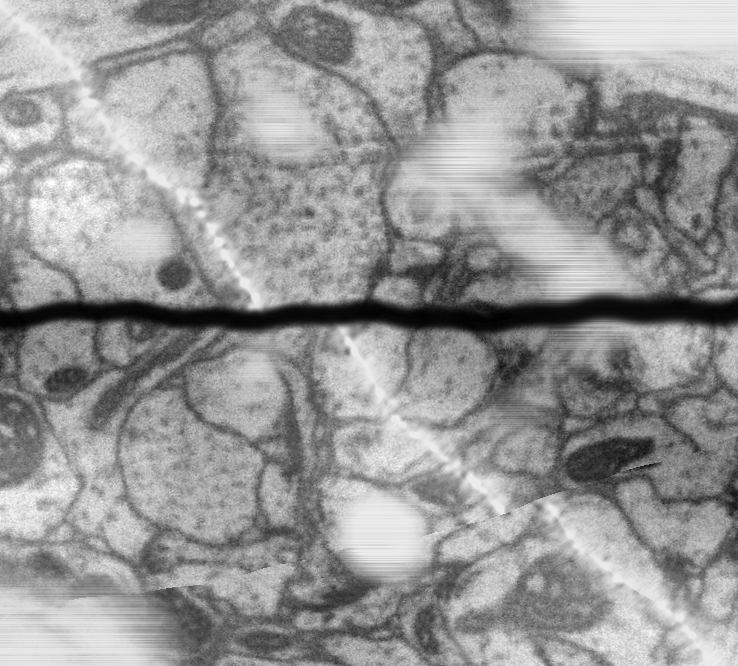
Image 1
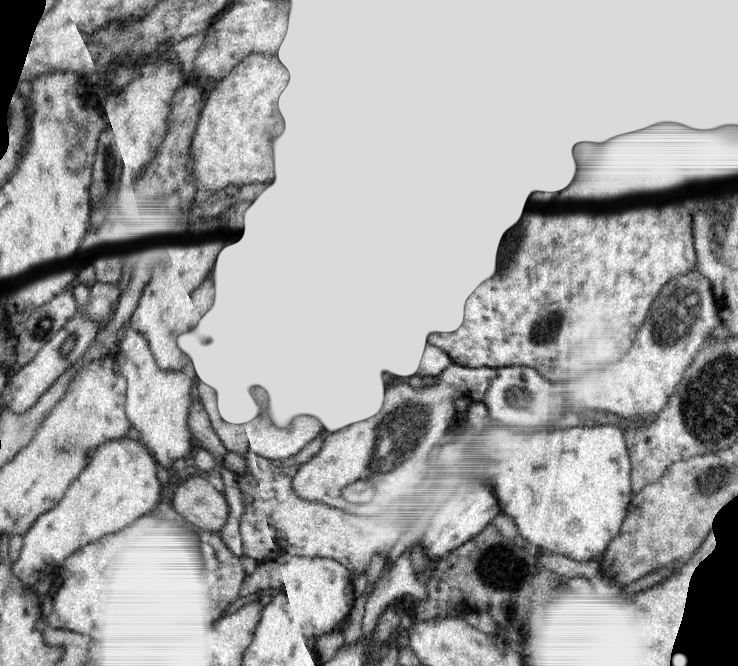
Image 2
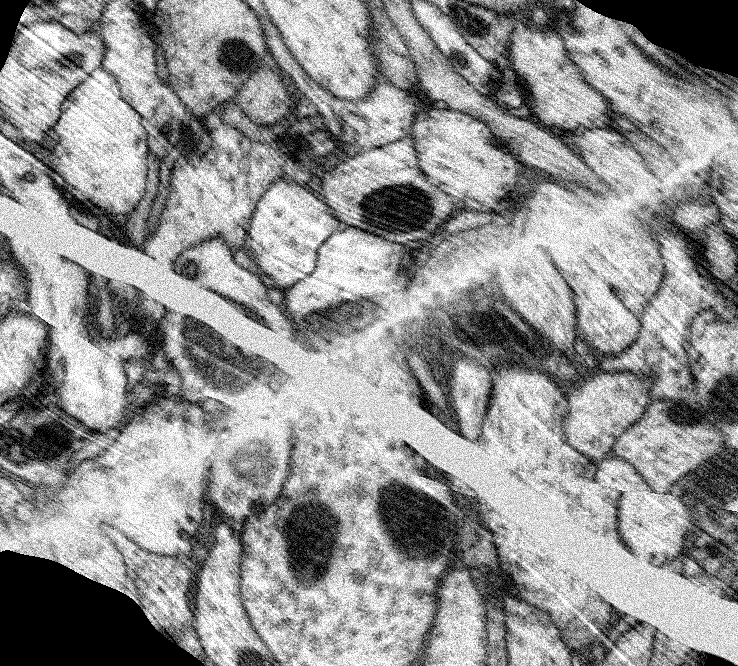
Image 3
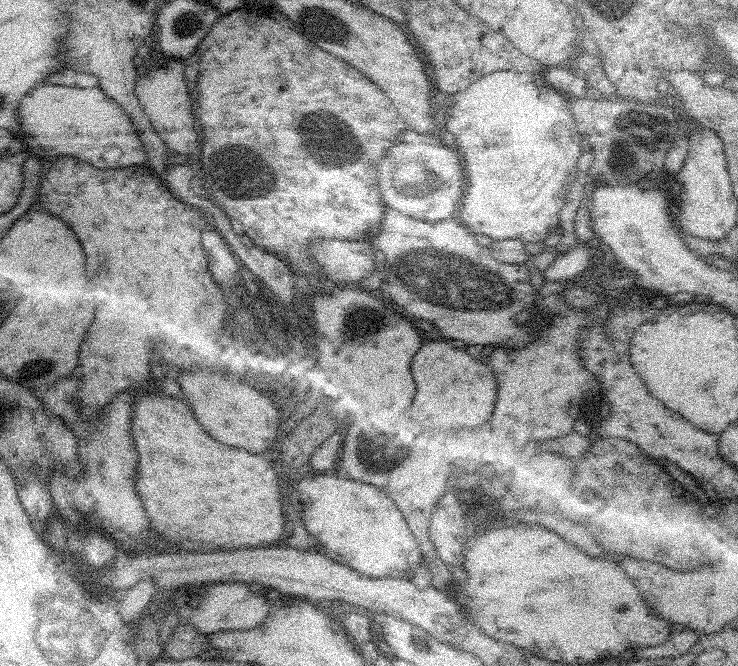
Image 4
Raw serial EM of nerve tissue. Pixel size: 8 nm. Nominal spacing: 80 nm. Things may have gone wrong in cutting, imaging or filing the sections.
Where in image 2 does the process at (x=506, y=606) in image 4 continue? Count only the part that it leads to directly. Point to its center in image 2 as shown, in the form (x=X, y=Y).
(x=121, y=484)

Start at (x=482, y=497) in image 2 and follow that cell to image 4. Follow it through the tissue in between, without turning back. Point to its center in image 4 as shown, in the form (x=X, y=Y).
(x=637, y=224)

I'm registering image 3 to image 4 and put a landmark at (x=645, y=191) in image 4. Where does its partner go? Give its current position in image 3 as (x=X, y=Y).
(x=52, y=407)

